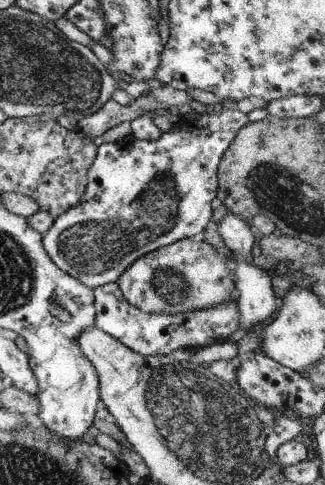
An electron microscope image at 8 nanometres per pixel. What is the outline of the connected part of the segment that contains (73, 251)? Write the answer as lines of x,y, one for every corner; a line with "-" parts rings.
223,108
221,112
214,114
200,115
197,120
193,120
187,128
161,133
159,138
155,141
147,142
146,140
138,140
131,138
130,140
121,140
113,143
102,143
96,148
95,156
87,168
86,172
86,187
83,194
79,197
79,202
70,206
65,212
59,213
52,219
51,226
45,234
42,235
42,245
47,256
57,268
72,276
75,280
79,280
87,288
93,290
94,288
106,285
107,283
115,283
126,270
129,265
132,265
140,256
153,252
158,248
170,245
179,239
191,239
200,237
211,214
211,200
216,197
216,172
218,162
223,156
226,148
232,143
233,137
237,131
247,124
247,114
236,110
228,110

